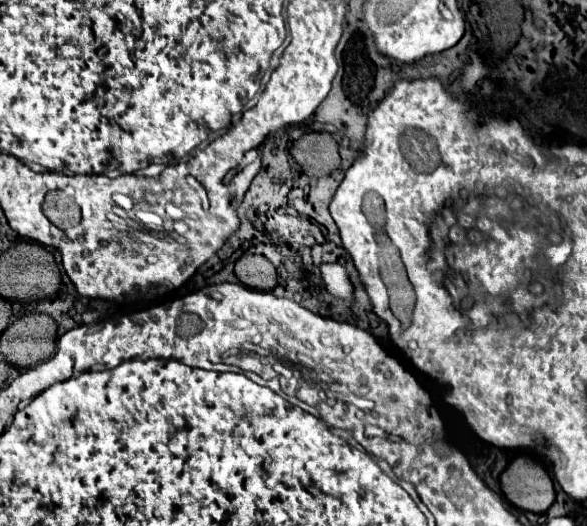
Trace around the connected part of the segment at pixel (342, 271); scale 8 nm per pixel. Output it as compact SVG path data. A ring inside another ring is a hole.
M325 263L319 267L323 289L339 299L351 299L353 297L353 285L347 277L347 269L339 263Z

